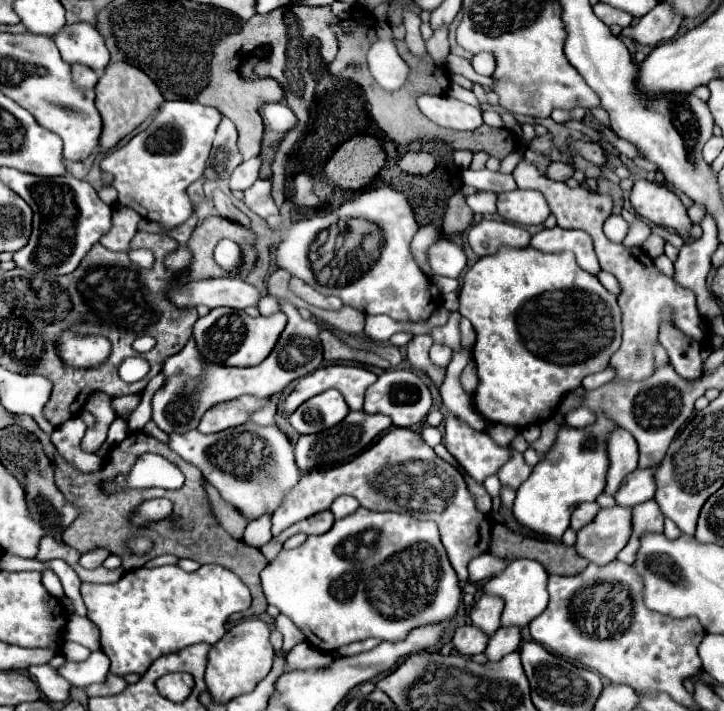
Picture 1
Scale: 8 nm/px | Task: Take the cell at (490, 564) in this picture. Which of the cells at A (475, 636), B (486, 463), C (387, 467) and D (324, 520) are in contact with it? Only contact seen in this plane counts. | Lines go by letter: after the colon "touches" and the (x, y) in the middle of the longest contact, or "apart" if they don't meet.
A: apart
B: apart
C: touches (470, 561)
D: apart

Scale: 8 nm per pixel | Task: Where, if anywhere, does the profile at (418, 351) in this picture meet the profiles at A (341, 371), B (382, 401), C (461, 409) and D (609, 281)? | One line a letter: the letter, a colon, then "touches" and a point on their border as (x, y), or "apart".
A: apart
B: touches (421, 373)
C: touches (444, 377)
D: apart

